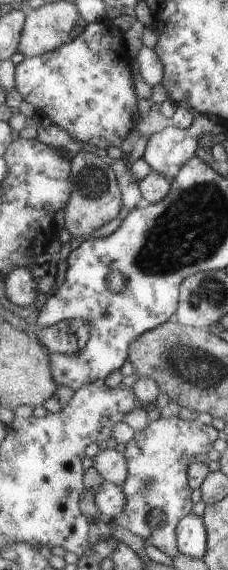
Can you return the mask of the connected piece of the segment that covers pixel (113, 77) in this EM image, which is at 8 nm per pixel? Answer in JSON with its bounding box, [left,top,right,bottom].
[18,20,141,148]

